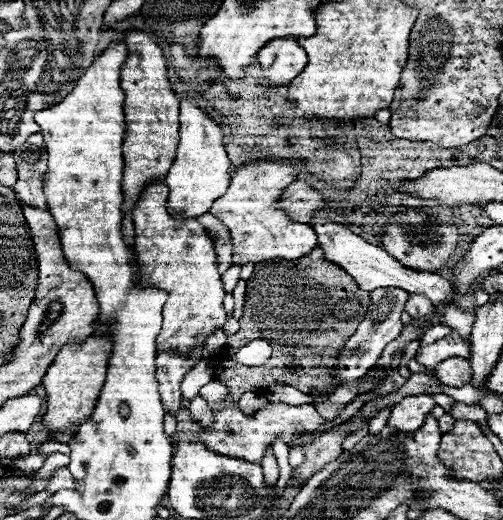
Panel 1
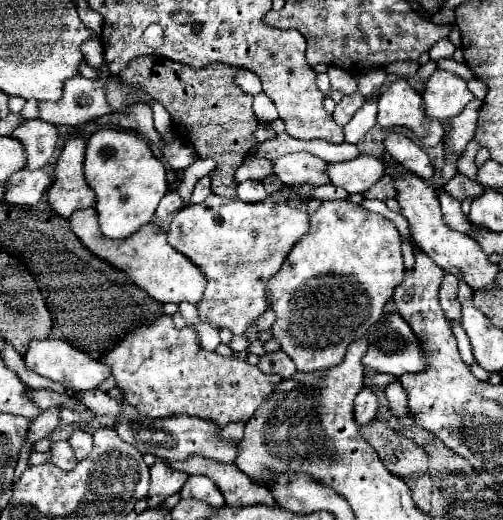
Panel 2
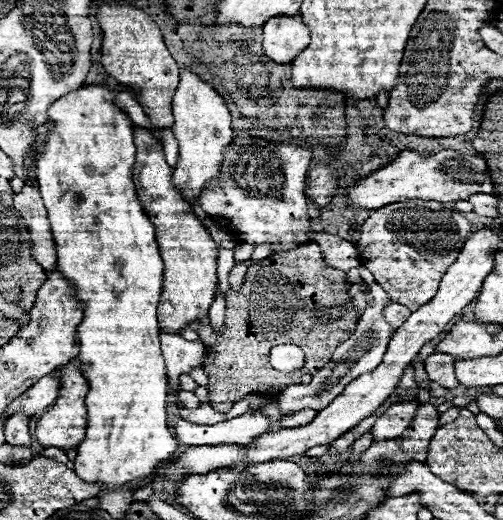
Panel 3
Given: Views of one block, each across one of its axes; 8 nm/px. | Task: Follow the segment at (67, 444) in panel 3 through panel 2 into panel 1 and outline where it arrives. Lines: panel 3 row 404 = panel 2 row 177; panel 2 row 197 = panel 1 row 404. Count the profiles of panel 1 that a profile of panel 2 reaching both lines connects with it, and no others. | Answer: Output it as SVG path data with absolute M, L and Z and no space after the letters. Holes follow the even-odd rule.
M94 324L94 334L82 344L66 344L62 352L54 358L52 366L48 368L42 386L48 396L48 406L42 424L54 434L64 428L80 426L90 420L90 414L96 406L98 392L102 390L104 376L106 376L106 360L110 356L110 340L102 336L102 328Z

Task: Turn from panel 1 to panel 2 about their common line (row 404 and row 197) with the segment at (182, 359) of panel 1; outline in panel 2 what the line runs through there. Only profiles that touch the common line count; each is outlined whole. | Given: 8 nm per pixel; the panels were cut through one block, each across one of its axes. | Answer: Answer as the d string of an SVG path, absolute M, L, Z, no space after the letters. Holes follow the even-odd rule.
M168 192L168 194L160 200L160 204L158 204L158 208L156 208L156 216L158 216L158 218L164 218L164 216L170 216L170 214L178 212L180 208L182 208L182 198L178 196L178 192Z

